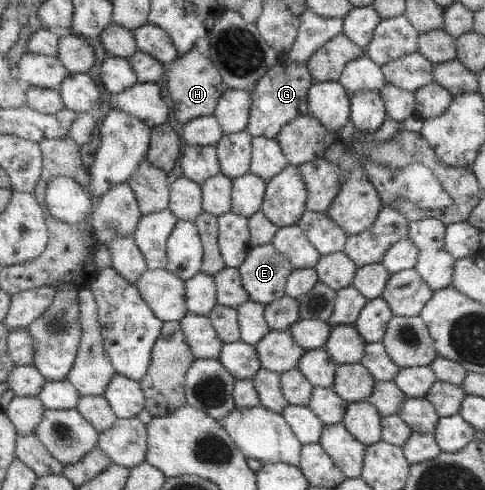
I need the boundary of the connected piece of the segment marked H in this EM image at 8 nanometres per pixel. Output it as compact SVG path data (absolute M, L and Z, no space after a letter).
M196 48L181 54L169 64L165 85L171 101L174 103L175 115L178 115L178 121L182 125L186 125L190 120L200 116L214 115L219 99L229 90L219 69L216 69L215 63L209 56L202 55Z

